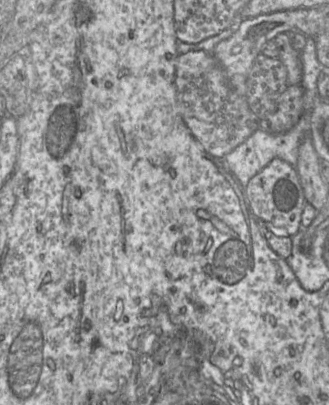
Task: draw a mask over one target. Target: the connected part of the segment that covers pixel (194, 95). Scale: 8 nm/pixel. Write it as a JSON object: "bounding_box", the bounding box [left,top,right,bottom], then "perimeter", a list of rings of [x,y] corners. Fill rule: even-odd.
{"bounding_box":[174,50,260,159],"perimeter":[[[193,50],[179,54],[174,82],[178,110],[208,154],[223,159],[260,128],[260,119],[250,109],[247,99],[231,87],[223,67],[211,53]]]}

